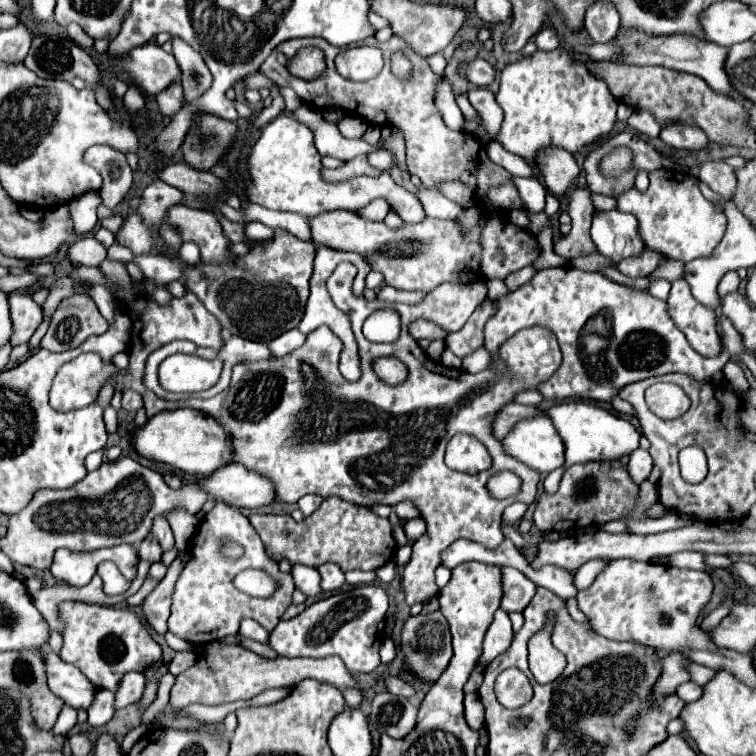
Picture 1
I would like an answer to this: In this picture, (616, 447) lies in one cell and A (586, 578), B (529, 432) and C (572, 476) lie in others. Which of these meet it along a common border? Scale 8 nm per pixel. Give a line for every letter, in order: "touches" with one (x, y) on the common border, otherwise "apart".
A: apart
B: touches (562, 442)
C: touches (573, 465)

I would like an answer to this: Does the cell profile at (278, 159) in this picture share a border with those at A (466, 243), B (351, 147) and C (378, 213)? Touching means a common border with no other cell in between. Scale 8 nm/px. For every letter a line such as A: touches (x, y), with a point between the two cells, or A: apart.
A: touches (332, 210)
B: touches (311, 130)
C: touches (375, 199)

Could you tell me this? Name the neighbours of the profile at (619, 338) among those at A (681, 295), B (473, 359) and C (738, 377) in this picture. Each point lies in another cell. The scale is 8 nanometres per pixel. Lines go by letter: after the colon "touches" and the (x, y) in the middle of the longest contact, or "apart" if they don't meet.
A: touches (688, 340)
B: touches (489, 354)
C: touches (726, 363)

